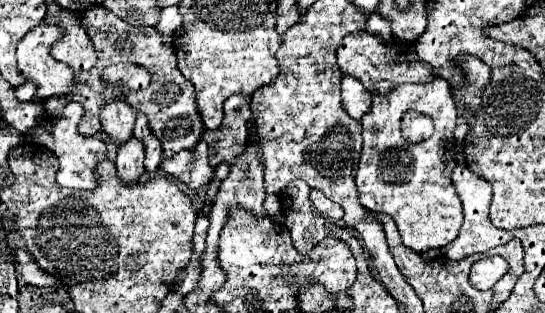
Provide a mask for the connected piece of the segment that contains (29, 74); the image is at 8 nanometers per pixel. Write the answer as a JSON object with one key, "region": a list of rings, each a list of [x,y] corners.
{"region":[[[42,21],[36,25],[36,29],[28,31],[26,37],[20,39],[18,43],[18,69],[24,75],[26,81],[36,83],[36,97],[38,99],[48,99],[54,95],[68,95],[74,89],[74,71],[70,71],[64,63],[58,63],[52,55],[50,49],[52,45],[62,37],[60,29],[56,25],[48,25],[48,21]]]}

